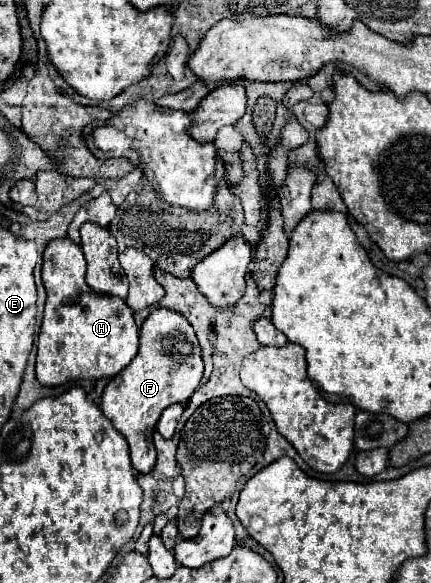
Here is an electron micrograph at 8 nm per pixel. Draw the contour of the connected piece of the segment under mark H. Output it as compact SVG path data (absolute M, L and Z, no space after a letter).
M68 237L54 239L44 251L42 281L48 293L38 335L36 377L44 387L58 387L76 379L104 379L118 375L138 353L138 327L124 299L106 301L85 280L82 249Z

